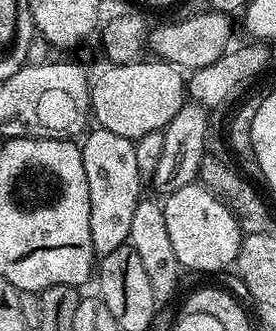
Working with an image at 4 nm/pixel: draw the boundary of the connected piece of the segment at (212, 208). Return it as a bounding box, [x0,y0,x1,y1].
[162,184,244,271]

